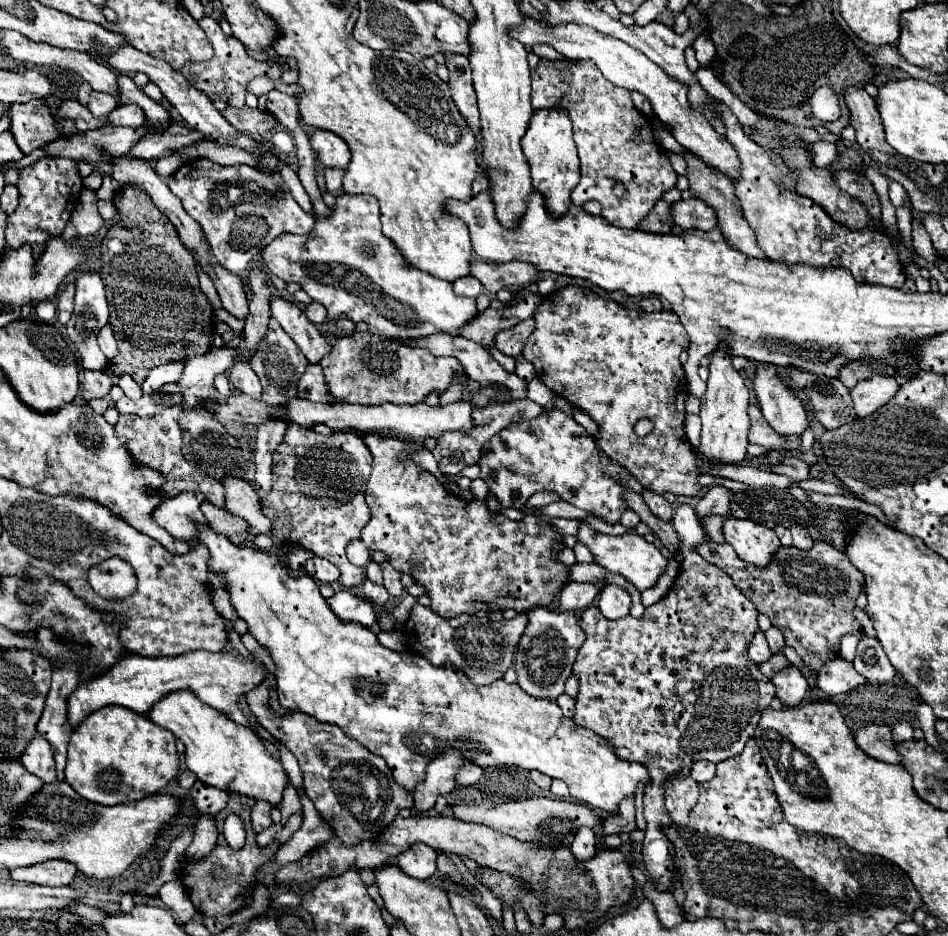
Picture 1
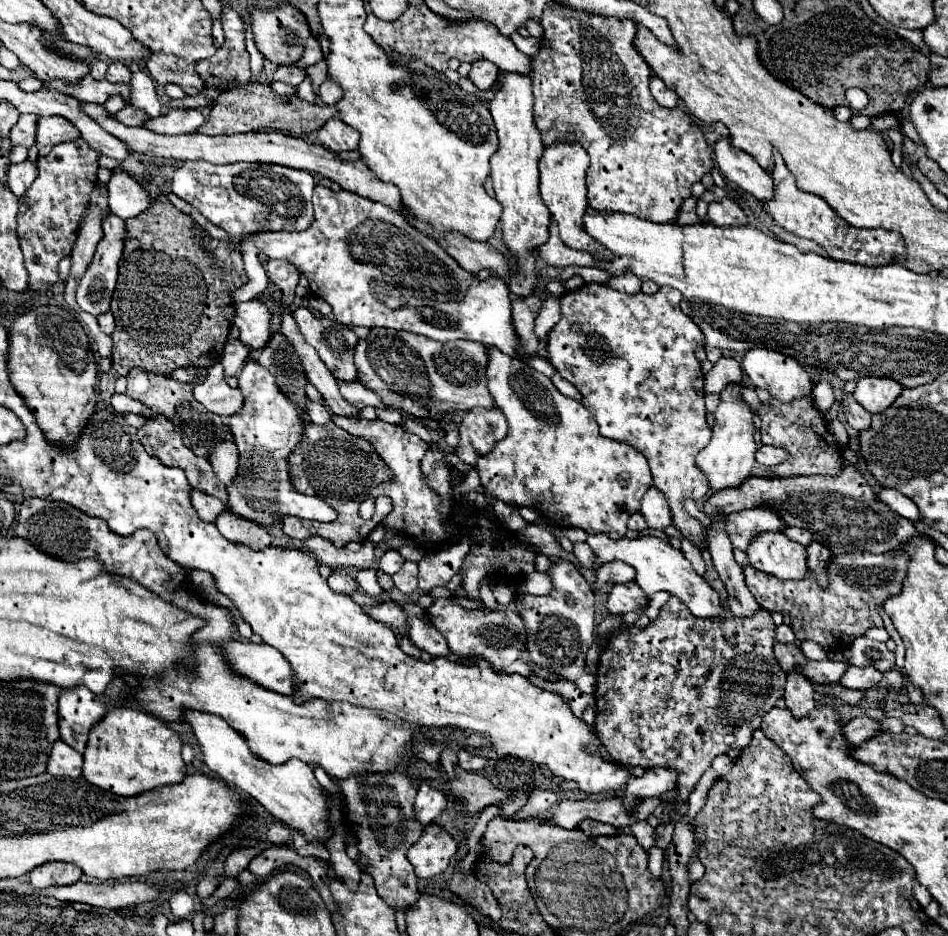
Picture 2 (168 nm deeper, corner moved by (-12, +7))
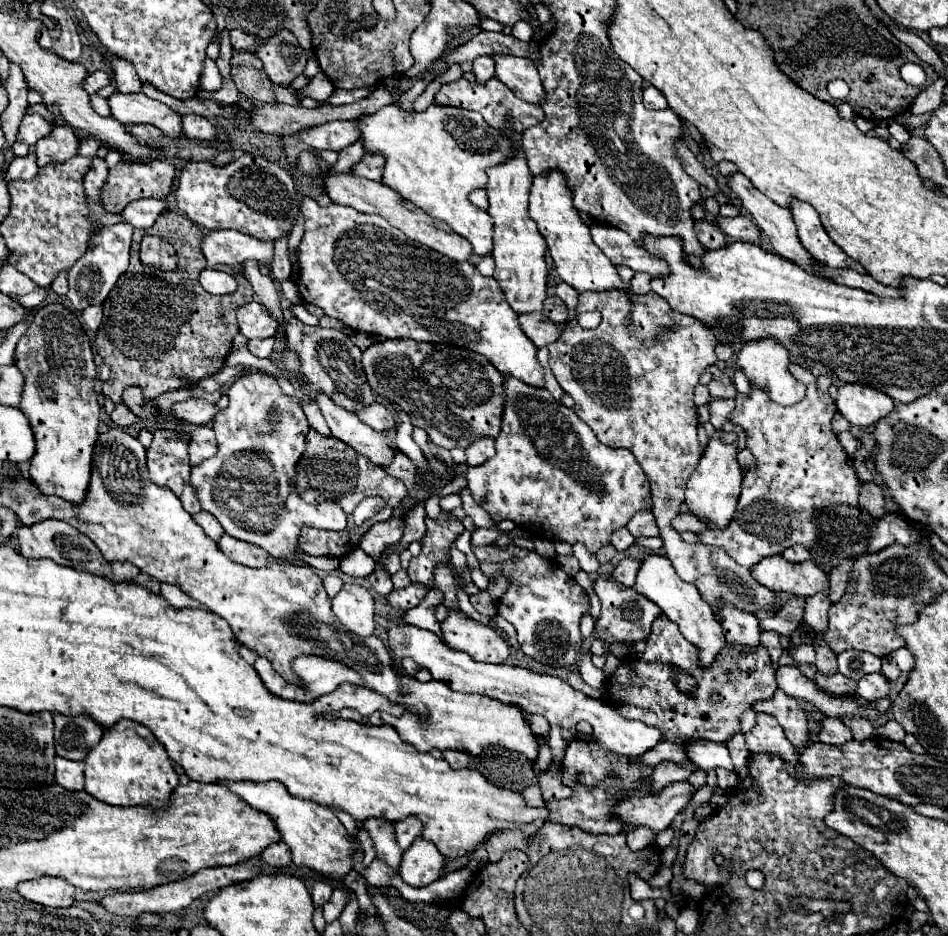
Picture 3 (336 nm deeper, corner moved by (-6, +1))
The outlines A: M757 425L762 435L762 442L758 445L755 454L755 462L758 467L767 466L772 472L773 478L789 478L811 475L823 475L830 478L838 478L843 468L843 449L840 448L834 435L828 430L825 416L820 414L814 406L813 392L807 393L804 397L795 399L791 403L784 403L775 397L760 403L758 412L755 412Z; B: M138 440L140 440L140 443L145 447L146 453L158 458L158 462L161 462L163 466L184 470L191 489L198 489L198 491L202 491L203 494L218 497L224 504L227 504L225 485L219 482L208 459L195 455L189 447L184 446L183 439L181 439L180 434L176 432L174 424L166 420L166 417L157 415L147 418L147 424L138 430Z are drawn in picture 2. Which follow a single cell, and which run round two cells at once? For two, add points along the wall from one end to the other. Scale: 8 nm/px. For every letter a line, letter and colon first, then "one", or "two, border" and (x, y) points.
A: two, border (761, 444), (781, 447), (786, 452), (786, 457), (781, 462), (767, 466)
B: one

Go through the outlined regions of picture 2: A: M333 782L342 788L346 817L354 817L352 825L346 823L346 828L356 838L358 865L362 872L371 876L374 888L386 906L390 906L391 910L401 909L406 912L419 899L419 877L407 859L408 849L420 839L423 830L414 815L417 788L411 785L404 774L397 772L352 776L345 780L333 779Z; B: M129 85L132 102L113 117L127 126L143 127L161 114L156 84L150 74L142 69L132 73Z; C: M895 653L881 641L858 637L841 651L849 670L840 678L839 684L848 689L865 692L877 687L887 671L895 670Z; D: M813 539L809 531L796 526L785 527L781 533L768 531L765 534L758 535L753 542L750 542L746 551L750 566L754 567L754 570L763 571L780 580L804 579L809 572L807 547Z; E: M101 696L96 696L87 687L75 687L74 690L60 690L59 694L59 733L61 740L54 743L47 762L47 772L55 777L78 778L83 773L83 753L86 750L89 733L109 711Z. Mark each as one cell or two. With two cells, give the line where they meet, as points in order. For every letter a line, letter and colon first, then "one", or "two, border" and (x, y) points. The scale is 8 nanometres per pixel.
A: one
B: two, border (130, 104), (141, 107), (152, 118)
C: two, border (848, 664), (873, 666), (884, 674)
D: two, border (783, 531), (792, 540), (799, 542), (806, 548)
E: two, border (60, 740), (66, 742), (82, 754)

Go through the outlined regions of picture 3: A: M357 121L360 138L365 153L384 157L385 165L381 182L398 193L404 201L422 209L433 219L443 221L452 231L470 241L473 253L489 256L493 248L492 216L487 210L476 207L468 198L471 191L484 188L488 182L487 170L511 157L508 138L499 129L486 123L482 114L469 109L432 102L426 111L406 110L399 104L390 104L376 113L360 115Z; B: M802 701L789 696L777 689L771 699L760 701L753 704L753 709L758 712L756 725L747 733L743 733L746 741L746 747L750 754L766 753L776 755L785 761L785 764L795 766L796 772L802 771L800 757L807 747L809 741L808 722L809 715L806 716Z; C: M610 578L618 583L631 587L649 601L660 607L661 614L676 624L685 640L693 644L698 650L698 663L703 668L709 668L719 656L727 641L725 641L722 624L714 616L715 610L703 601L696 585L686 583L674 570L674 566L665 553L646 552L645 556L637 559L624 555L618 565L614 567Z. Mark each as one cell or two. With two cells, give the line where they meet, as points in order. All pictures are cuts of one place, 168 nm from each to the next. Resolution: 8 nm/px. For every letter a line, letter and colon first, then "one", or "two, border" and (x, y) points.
A: one
B: two, border (761, 713), (769, 714), (777, 722), (784, 736), (792, 744), (803, 749)
C: two, border (640, 559), (637, 573), (633, 587)

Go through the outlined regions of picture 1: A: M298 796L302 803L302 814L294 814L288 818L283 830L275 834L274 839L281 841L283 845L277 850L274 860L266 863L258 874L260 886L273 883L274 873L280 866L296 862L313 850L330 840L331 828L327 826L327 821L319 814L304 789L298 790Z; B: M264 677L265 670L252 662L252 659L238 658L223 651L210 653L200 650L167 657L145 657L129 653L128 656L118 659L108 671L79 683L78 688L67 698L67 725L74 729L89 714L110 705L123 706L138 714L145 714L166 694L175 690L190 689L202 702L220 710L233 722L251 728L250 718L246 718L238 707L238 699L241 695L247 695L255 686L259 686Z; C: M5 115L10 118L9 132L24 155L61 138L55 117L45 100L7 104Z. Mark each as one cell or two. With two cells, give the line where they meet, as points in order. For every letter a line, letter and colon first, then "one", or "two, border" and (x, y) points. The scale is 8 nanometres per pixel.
A: two, border (302, 814), (301, 826), (283, 843)
B: one
C: one

